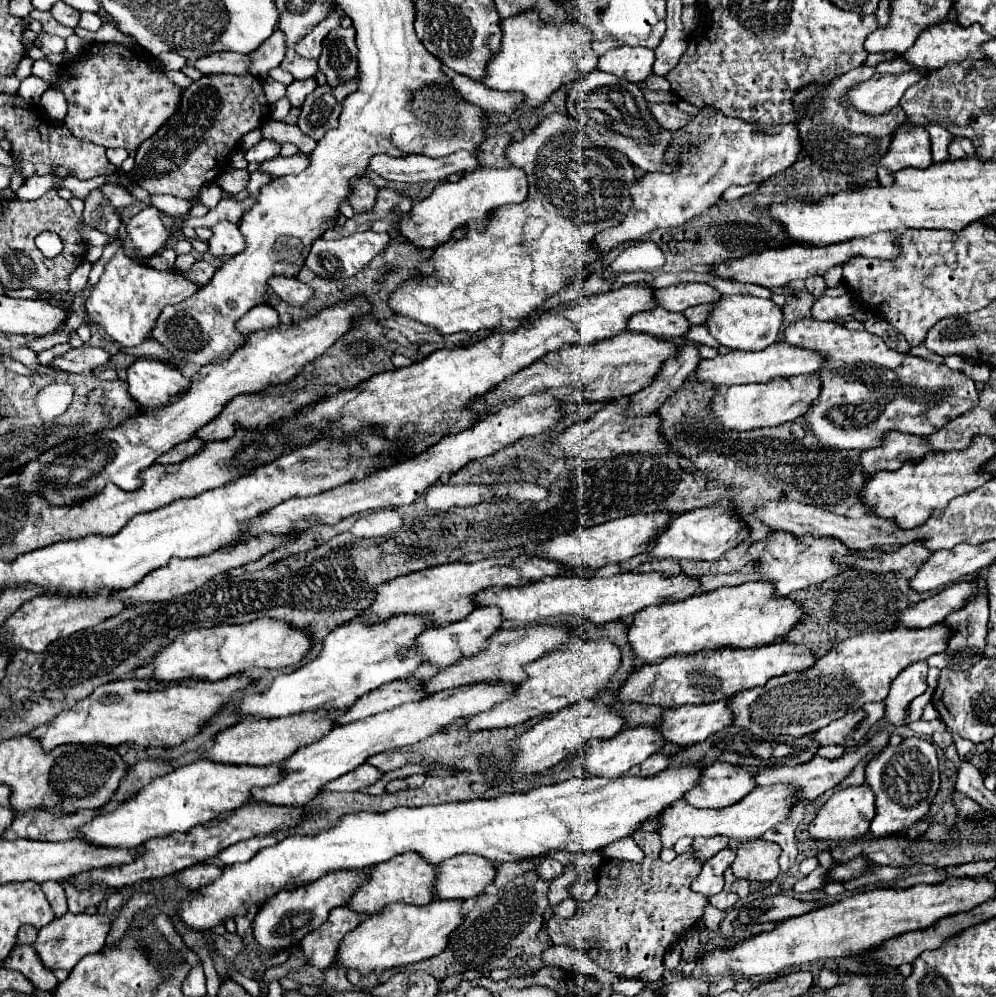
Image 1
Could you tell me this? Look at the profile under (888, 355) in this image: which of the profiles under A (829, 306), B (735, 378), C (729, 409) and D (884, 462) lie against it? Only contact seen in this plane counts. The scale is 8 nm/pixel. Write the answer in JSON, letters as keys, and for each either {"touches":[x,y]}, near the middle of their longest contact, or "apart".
{"A":{"touches":[820,320]},"B":{"touches":[807,350]},"C":{"touches":[818,394]},"D":{"touches":[891,431]}}

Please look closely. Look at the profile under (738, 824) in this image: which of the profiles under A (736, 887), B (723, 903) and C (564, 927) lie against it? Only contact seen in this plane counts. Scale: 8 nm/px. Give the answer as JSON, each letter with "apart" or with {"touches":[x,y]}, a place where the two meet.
{"A":"apart","B":"apart","C":{"touches":[658,839]}}

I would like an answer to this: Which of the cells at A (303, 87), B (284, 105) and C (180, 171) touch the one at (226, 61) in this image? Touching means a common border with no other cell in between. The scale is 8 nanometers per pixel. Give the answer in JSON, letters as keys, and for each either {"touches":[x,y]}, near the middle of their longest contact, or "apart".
{"A":"apart","B":"apart","C":{"touches":[225,73]}}

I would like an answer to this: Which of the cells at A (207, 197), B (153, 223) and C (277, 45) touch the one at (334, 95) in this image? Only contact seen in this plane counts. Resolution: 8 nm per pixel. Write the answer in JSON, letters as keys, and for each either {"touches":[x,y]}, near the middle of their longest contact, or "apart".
{"A":"apart","B":"apart","C":"apart"}

